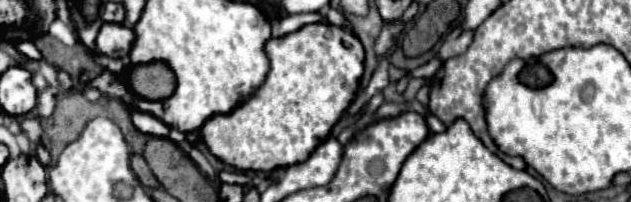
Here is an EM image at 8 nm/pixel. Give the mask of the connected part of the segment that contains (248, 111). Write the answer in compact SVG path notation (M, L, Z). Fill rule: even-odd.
M328 22L308 24L282 38L270 38L266 44L266 54L270 58L266 82L236 110L230 114L212 116L200 130L208 150L238 170L270 172L274 168L304 162L316 150L316 146L328 138L332 126L346 112L360 90L360 78L364 74L364 48L360 40L352 32Z

